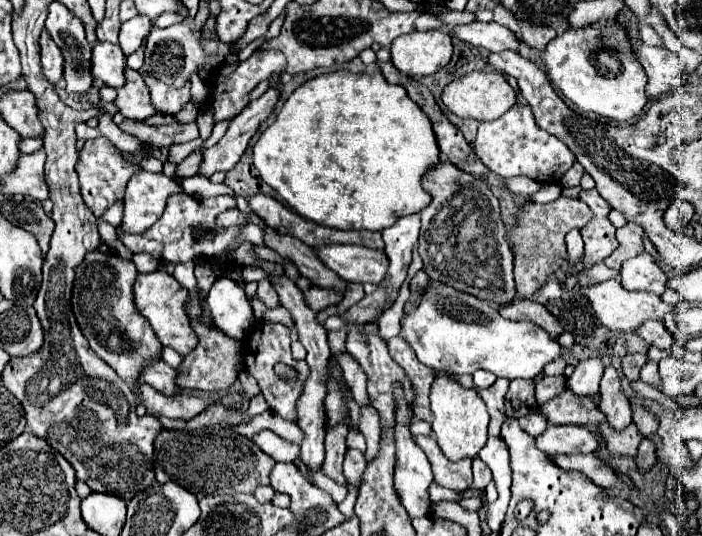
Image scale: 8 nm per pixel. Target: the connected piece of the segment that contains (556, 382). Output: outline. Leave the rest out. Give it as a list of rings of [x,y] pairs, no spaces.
[[[544,377],[542,381],[536,383],[536,403],[538,407],[542,407],[544,403],[548,403],[550,399],[558,397],[560,393],[566,391],[566,377]]]

